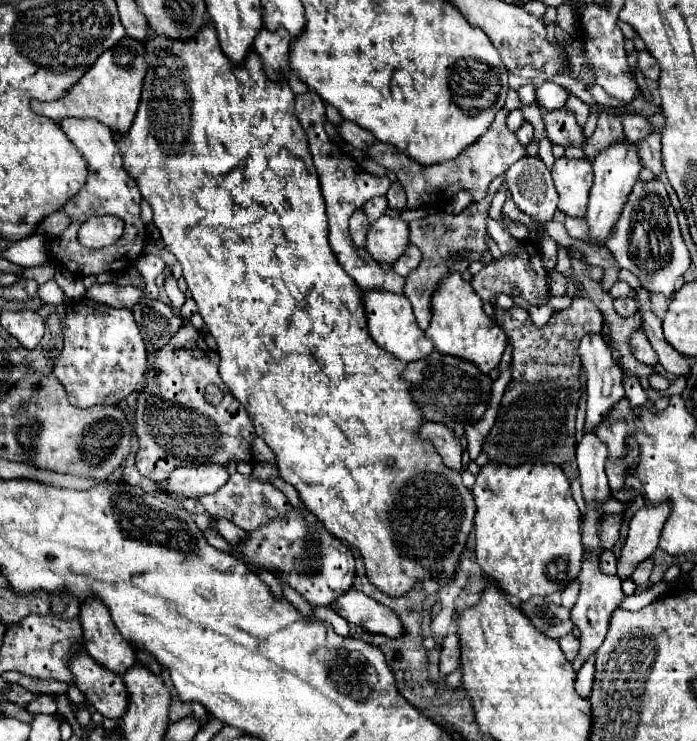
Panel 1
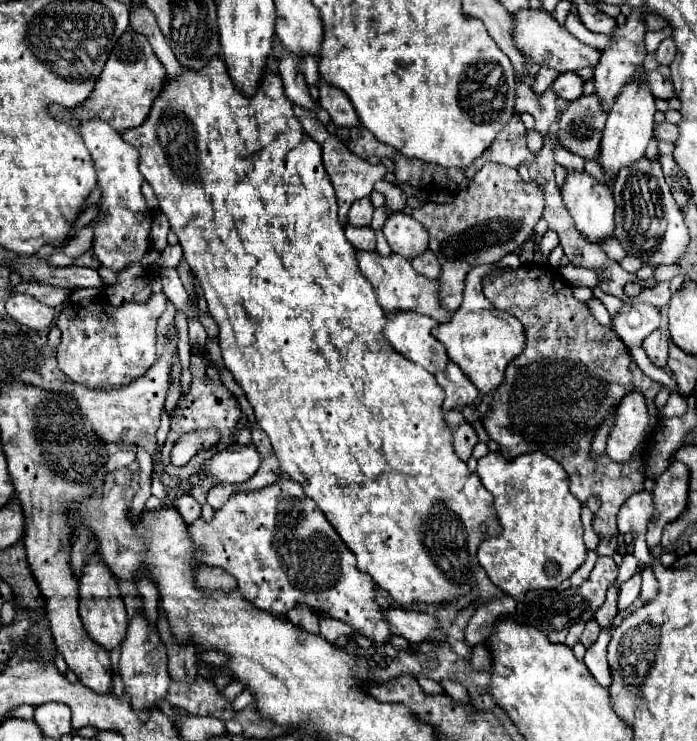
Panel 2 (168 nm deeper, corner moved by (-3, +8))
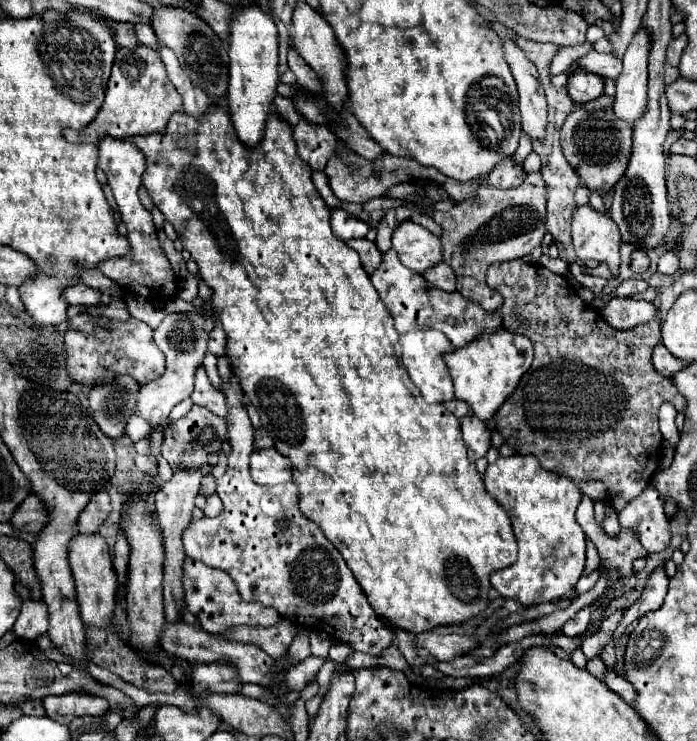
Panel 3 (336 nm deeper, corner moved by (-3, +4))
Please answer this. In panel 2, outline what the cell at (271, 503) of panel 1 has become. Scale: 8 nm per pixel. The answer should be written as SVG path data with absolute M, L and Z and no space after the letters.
M175 325L169 327L167 331L167 347L163 351L163 357L157 361L157 365L153 365L147 375L135 379L135 383L127 385L127 387L119 387L119 389L111 389L111 391L95 391L95 389L87 389L85 385L73 383L69 381L69 395L73 401L77 401L77 407L81 411L81 415L91 423L93 431L111 445L127 445L127 447L141 447L149 453L151 463L153 463L153 475L161 479L161 483L165 485L165 489L175 491L179 487L193 487L191 479L177 479L177 477L169 477L167 471L163 469L163 459L161 459L161 447L155 439L155 431L159 427L159 415L161 415L161 407L165 403L165 395L167 395L167 385L169 385L169 367L171 367L171 357L175 351L175 343L177 343L177 331Z

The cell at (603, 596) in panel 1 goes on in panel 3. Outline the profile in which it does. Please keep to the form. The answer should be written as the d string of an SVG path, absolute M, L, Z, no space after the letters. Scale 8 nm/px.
M607 505L607 509L605 509L605 519L603 519L601 527L605 529L605 533L607 533L609 537L615 537L615 535L621 531L621 525L619 525L619 519L617 519L617 511L613 509L613 505Z

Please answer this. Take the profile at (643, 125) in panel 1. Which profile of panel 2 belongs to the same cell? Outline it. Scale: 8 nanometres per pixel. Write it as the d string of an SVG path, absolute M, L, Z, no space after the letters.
M663 121L663 123L659 123L657 127L655 127L655 137L657 139L665 139L665 141L675 141L677 139L677 125L673 125L673 123L669 123L669 121Z

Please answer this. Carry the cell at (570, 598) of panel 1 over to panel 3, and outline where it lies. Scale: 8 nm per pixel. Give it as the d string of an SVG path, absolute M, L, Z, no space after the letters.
M587 539L587 565L585 565L585 575L589 575L595 569L599 569L599 553L597 553L595 545Z

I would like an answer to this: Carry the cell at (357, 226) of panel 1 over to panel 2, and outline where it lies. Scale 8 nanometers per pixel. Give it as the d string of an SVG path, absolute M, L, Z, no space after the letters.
M347 225L345 227L345 237L349 239L351 245L355 245L357 249L365 249L365 251L373 251L375 249L375 231L367 225L367 227L353 227Z

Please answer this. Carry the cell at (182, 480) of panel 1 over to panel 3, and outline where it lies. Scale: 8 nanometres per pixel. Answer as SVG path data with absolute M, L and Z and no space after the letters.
M275 447L251 453L251 477L259 485L279 485L293 479L291 461L287 461Z

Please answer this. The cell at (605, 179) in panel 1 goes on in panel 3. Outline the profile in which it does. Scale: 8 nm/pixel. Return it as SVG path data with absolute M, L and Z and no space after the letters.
M645 27L633 35L625 55L623 55L623 73L617 79L615 95L615 115L627 123L635 123L647 105L647 57L651 49L651 35Z

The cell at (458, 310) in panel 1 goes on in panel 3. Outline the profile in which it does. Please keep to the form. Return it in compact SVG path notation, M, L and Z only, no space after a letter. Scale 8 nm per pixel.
M503 327L491 337L481 335L467 347L455 349L451 355L445 355L445 365L455 387L455 399L469 403L473 415L481 421L493 419L495 411L505 403L505 397L509 397L517 389L521 377L529 371L531 363L533 343L523 335L511 335L511 331Z

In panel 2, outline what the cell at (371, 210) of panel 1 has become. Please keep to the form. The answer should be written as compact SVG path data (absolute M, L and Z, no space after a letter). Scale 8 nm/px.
M363 197L363 199L359 199L359 201L355 201L351 205L351 209L349 209L349 223L355 225L355 227L369 225L371 219L373 219L373 211L375 211L375 207L373 207L371 199Z

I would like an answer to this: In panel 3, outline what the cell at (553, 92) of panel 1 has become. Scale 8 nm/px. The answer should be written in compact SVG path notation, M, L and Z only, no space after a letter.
M577 69L569 75L567 89L575 103L589 103L603 95L603 77L585 69Z

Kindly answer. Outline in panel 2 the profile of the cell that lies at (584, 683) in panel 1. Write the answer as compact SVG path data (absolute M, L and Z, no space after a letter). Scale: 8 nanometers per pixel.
M607 625L601 629L599 639L587 649L585 653L585 665L589 669L589 673L593 675L593 679L601 685L601 687L609 687L611 685L611 673L609 673L609 663L607 663L607 643L611 641L611 633L613 633L613 625Z

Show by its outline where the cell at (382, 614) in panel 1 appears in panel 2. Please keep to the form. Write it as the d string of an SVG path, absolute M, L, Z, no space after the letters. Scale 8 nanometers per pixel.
M381 607L381 613L383 613L383 619L389 623L391 633L401 635L411 643L425 641L437 627L437 619L427 613L407 611L401 607Z

